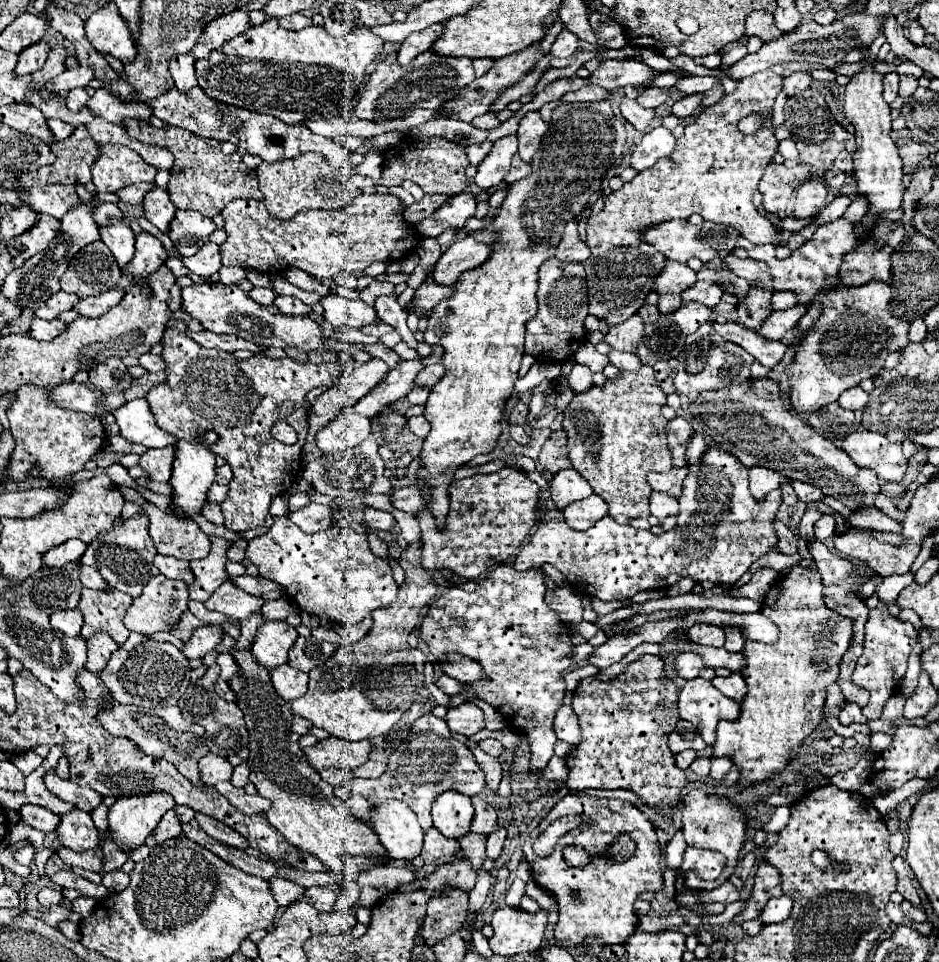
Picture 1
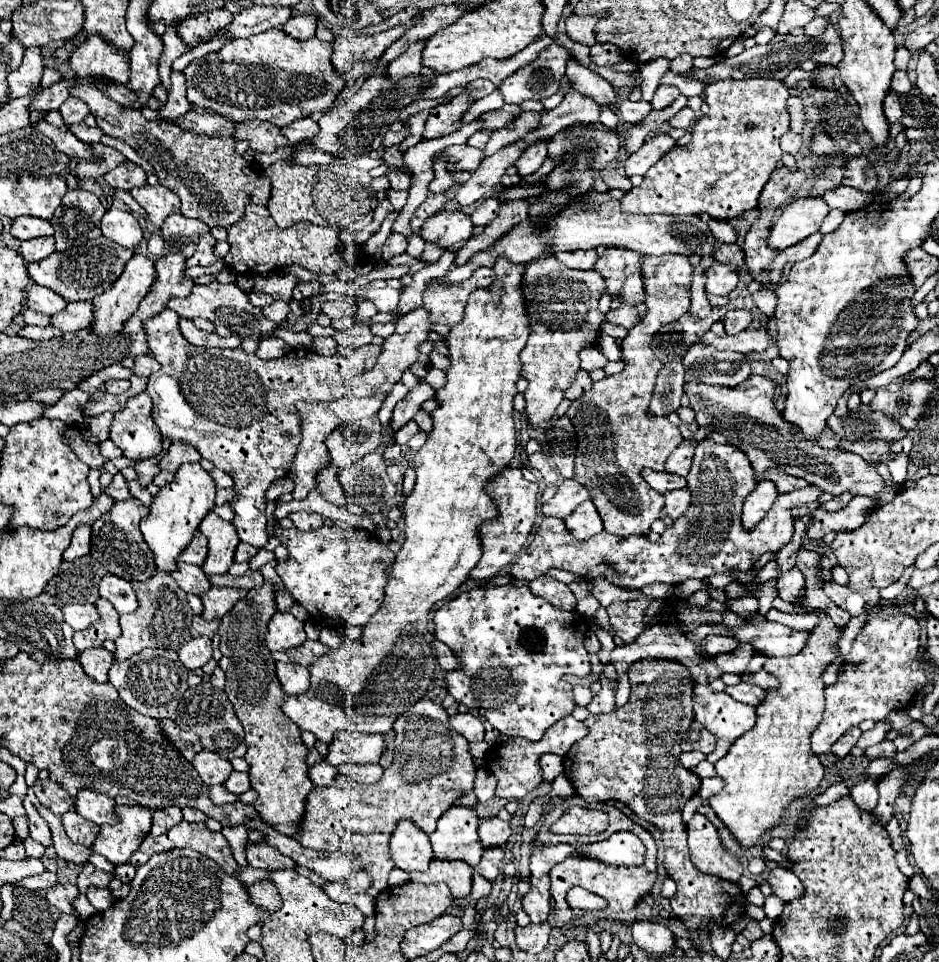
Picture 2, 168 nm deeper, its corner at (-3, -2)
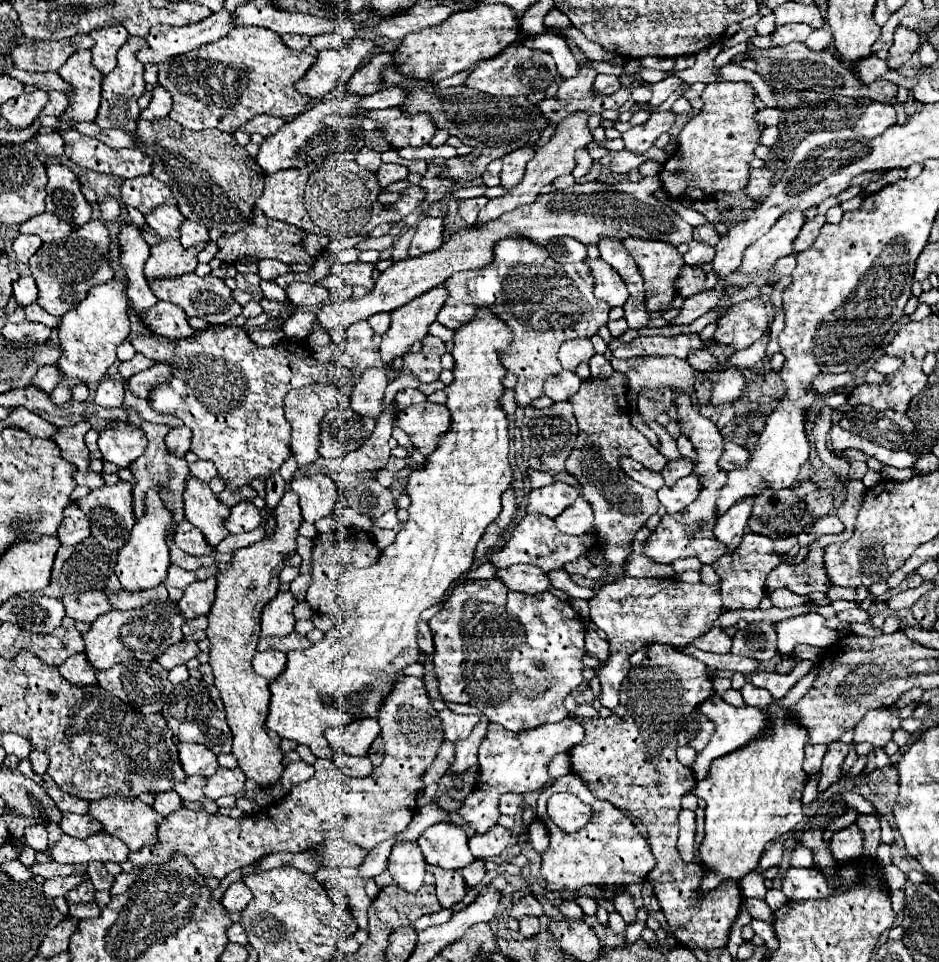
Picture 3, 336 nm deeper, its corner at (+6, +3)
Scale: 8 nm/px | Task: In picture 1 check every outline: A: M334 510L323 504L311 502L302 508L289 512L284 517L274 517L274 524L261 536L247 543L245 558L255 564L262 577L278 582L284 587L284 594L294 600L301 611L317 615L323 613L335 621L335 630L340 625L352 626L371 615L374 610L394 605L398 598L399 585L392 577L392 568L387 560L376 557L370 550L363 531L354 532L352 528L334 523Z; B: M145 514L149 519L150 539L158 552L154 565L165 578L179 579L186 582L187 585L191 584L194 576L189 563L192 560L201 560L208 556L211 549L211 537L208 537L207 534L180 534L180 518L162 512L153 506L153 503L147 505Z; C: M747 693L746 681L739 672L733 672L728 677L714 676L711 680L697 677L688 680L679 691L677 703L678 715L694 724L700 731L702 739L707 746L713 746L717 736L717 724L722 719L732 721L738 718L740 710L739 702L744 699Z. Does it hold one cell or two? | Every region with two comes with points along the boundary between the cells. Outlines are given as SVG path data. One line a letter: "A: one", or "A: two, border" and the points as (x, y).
A: two, border (287, 517), (308, 534), (326, 529), (335, 523)
B: two, border (158, 554), (171, 555), (180, 559), (186, 559), (189, 562)
C: two, border (712, 681), (711, 683), (719, 691), (738, 703)

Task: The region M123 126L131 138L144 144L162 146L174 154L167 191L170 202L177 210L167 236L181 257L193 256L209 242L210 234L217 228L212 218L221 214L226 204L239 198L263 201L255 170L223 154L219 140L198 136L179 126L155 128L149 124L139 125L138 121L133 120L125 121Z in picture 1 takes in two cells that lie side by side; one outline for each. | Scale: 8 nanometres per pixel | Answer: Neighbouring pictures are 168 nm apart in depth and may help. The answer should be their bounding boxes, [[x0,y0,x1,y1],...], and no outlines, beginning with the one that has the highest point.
[[123,120,263,219],[167,209,216,257]]

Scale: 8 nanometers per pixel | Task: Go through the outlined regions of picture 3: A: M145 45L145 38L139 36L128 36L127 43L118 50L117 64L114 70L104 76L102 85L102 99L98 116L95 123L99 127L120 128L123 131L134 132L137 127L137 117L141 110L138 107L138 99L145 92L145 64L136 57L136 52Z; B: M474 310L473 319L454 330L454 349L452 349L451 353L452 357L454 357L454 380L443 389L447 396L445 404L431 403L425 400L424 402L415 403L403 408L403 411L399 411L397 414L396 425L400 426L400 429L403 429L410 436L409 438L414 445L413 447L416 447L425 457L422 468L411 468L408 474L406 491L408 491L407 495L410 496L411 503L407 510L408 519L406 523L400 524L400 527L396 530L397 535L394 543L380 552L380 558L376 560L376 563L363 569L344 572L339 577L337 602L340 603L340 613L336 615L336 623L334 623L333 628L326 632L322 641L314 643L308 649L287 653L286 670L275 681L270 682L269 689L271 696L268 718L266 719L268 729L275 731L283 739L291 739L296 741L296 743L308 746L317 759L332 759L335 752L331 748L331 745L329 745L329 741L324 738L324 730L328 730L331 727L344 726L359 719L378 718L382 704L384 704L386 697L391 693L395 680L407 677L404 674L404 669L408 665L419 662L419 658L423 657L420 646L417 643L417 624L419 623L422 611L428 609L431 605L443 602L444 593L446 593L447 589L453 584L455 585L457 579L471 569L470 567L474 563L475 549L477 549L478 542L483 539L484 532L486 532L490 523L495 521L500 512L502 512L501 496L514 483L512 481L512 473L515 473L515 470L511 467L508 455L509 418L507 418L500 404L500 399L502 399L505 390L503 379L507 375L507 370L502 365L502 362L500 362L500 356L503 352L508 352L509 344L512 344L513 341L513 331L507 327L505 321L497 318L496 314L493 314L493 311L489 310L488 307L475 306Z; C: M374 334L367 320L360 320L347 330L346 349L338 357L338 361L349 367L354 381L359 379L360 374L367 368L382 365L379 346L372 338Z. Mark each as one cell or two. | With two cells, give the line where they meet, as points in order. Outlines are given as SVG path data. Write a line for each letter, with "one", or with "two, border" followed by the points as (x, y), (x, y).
A: one
B: two, border (445, 404), (449, 413), (449, 429), (436, 440), (434, 449), (425, 457)
C: one

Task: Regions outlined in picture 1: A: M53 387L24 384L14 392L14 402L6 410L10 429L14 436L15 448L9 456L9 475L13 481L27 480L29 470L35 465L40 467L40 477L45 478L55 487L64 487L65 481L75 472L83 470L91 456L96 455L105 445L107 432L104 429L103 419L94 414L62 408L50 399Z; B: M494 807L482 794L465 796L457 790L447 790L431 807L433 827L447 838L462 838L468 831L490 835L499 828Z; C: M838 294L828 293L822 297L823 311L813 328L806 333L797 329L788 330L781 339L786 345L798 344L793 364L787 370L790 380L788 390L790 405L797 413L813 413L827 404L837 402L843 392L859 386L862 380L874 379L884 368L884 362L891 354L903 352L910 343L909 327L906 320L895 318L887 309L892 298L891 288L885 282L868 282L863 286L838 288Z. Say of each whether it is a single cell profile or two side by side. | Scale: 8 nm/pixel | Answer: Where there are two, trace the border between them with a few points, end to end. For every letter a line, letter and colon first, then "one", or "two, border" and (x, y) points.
A: one
B: two, border (471, 797), (470, 800), (474, 808), (470, 822), (471, 830)
C: one

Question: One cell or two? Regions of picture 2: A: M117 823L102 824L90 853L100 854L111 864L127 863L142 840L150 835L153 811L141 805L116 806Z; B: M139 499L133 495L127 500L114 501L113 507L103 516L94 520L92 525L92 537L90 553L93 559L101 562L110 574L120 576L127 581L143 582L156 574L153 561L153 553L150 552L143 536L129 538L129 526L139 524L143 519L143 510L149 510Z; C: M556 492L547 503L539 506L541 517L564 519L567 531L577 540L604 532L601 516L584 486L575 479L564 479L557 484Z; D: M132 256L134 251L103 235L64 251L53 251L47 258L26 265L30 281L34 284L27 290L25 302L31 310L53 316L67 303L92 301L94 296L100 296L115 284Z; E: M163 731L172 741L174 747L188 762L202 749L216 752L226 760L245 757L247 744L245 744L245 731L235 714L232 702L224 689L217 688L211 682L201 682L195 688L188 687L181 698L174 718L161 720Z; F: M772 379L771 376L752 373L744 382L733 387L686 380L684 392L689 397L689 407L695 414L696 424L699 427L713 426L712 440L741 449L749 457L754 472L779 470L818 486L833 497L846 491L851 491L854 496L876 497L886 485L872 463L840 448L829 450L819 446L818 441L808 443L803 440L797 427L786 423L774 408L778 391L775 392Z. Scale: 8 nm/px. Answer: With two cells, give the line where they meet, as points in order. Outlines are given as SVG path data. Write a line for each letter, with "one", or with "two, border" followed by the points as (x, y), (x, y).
A: one
B: one
C: two, border (589, 499), (582, 502), (564, 519)
D: two, border (34, 283), (36, 282), (48, 287), (67, 302)
E: two, border (172, 718), (178, 727), (190, 730), (196, 736), (202, 748)
F: one

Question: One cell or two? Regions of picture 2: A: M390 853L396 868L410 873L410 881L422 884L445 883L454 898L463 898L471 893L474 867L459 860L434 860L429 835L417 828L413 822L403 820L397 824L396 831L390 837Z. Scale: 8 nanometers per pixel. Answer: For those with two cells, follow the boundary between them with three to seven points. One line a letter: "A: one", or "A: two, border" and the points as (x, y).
A: two, border (433, 860), (429, 863), (426, 871), (413, 871), (410, 873)

